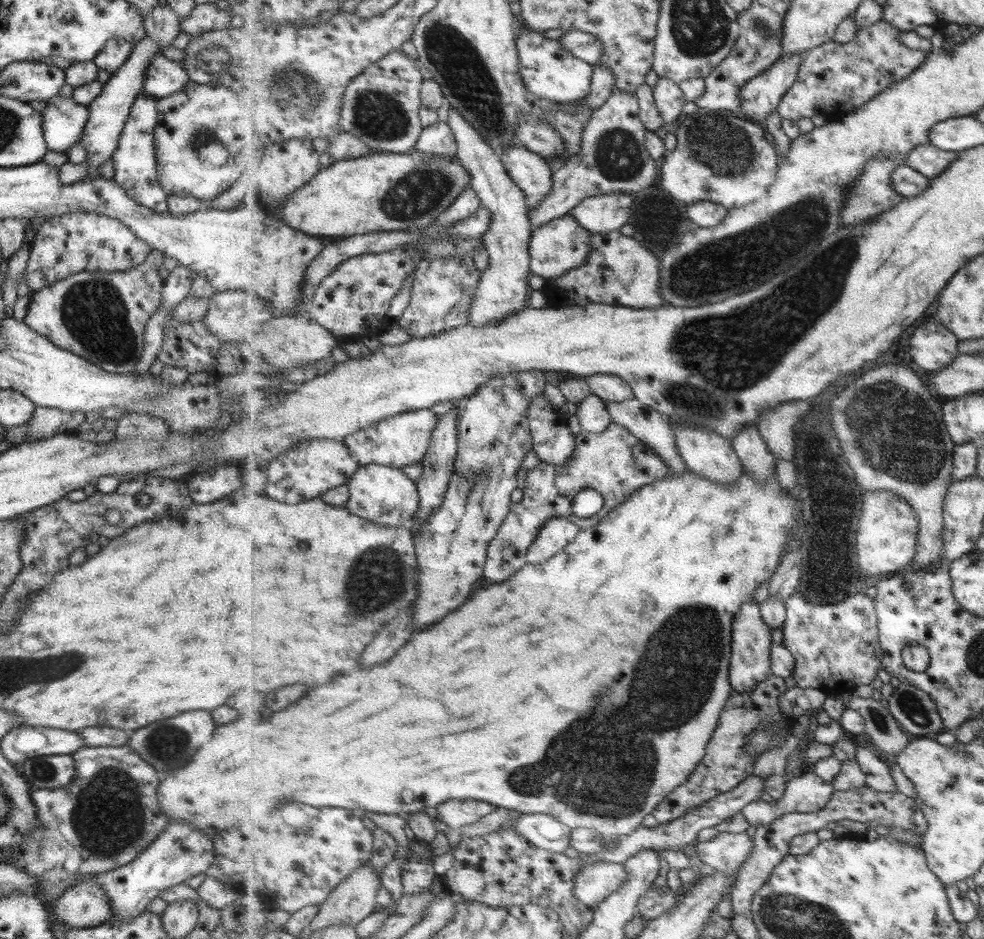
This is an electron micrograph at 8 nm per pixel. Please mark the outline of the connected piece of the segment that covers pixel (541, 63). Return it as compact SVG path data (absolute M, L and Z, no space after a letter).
M523 28L518 29L516 35L517 52L521 59L520 73L533 94L541 97L541 100L551 100L558 104L579 101L591 94L594 65L565 50L561 40L548 40L541 31Z

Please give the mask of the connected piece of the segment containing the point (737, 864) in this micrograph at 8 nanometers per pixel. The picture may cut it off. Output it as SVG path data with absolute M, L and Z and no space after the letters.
M718 832L709 841L698 842L694 850L704 864L714 870L734 875L739 872L755 848L754 837L747 832Z

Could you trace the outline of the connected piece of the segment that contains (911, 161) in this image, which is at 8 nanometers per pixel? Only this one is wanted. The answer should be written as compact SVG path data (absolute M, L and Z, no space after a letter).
M929 143L921 144L908 154L905 165L919 170L921 174L932 180L944 170L947 170L952 162L959 158L959 153L957 151L941 150L941 148Z

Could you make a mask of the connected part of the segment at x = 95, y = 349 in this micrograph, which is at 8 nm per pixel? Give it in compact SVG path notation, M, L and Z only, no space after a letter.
M151 249L144 262L124 271L81 271L70 274L30 294L22 321L57 348L84 358L101 370L115 374L131 373L143 352L144 326L160 305L163 281L157 270L163 263L163 257L161 252Z

